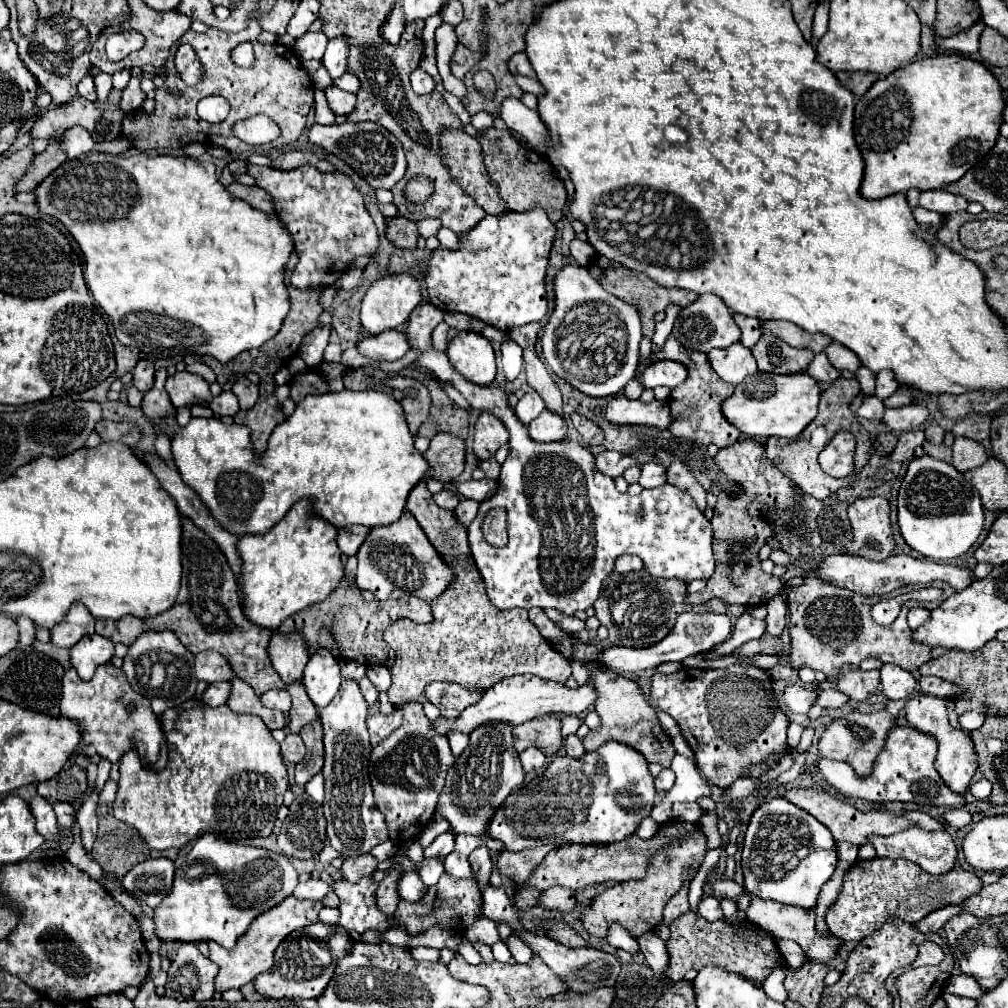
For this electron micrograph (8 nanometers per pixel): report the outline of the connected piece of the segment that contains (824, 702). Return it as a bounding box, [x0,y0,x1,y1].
[816,689,844,709]

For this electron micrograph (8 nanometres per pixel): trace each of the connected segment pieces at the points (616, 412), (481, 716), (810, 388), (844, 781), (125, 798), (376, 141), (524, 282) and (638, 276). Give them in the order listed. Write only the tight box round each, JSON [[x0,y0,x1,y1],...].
[[606,393,672,427],[432,675,596,735],[722,371,820,437],[818,727,966,807],[114,699,288,849],[308,123,408,189],[422,205,556,333],[598,261,698,339]]

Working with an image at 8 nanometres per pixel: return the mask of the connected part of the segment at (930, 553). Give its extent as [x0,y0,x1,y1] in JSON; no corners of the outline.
[898,457,984,561]

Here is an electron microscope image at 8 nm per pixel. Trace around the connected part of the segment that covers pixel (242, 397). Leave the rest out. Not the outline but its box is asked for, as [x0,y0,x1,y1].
[232,377,258,409]

